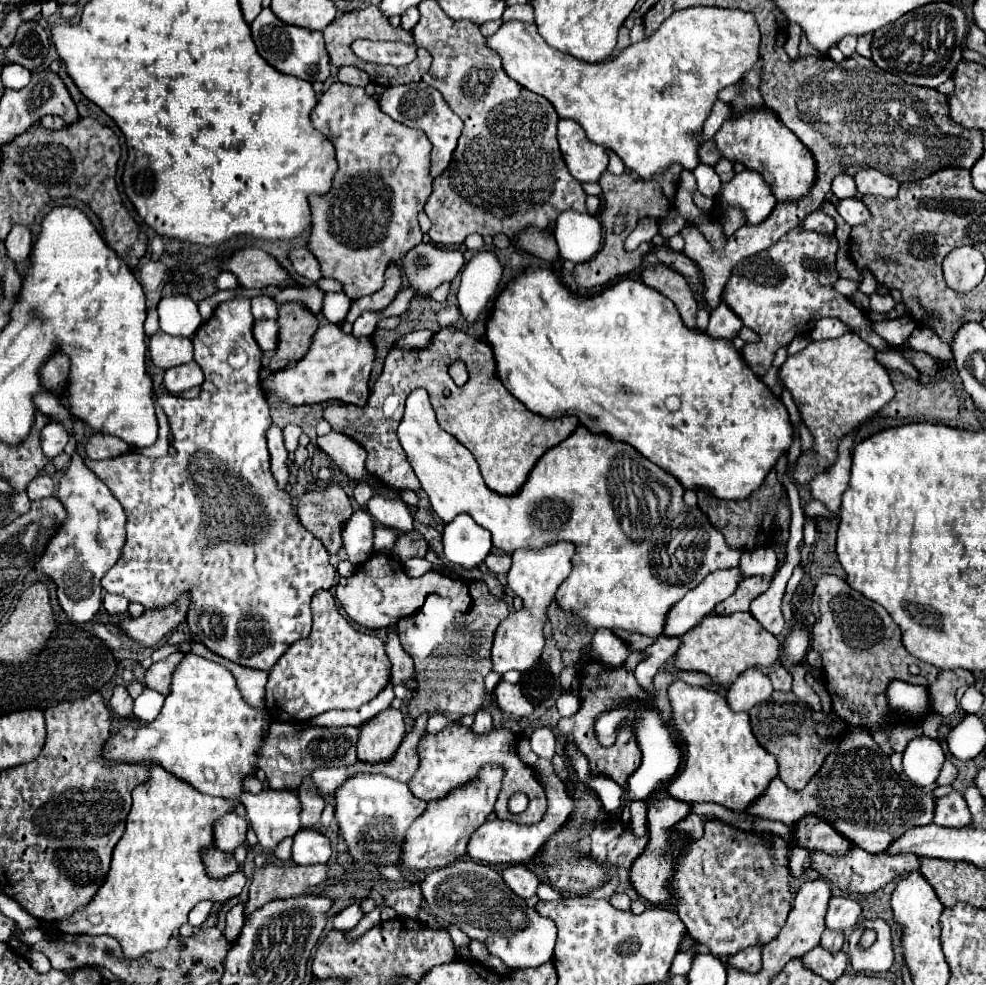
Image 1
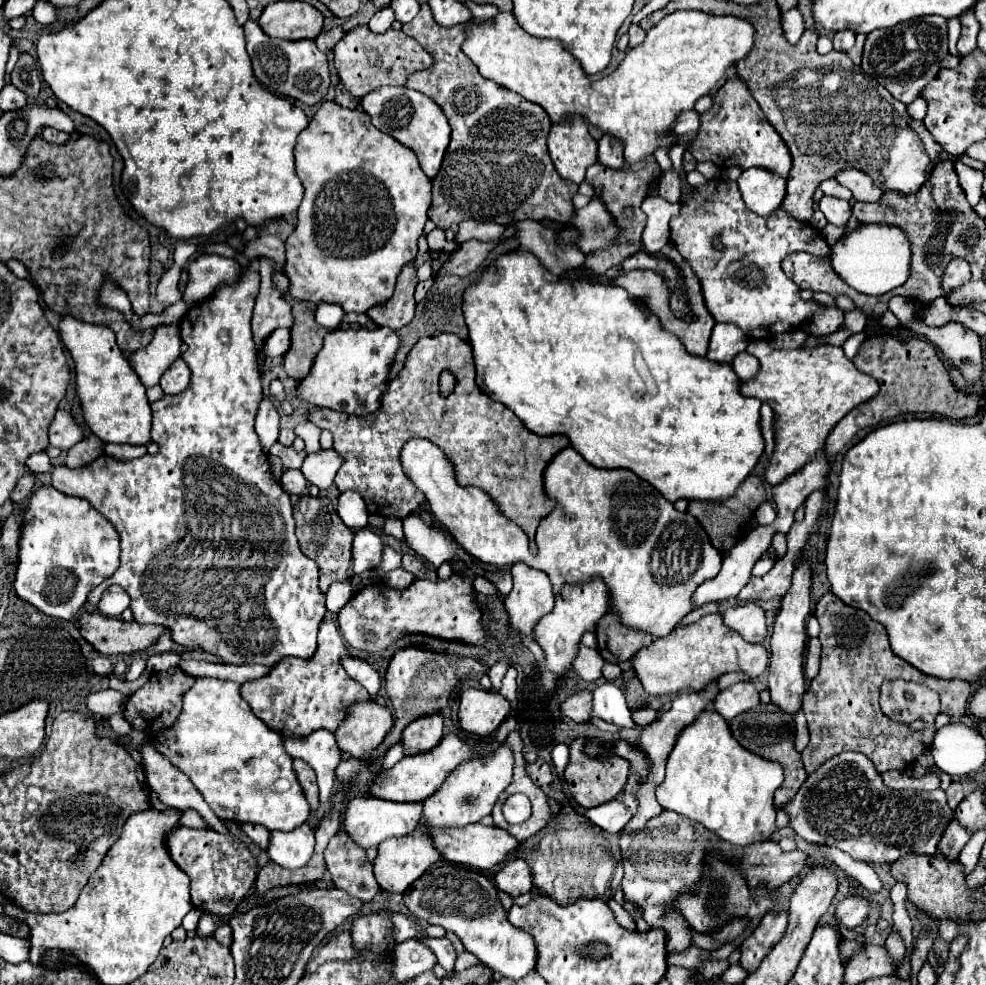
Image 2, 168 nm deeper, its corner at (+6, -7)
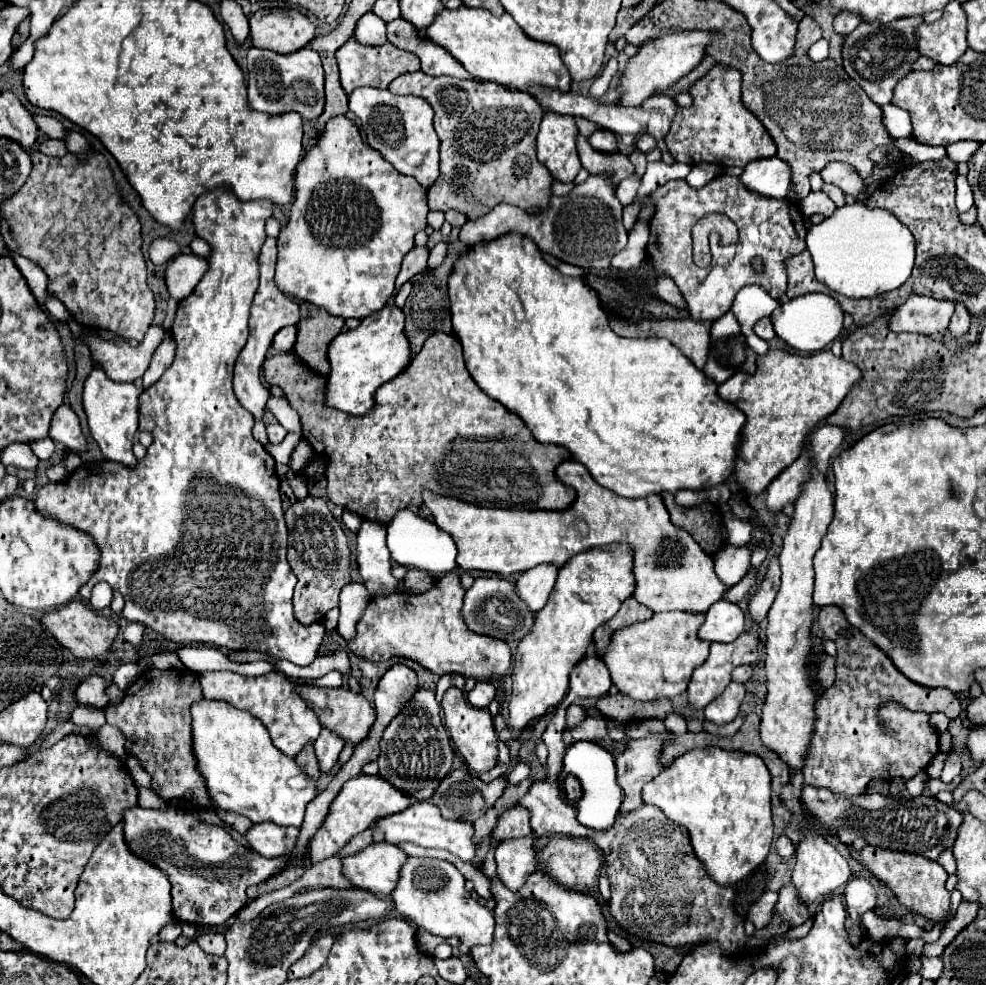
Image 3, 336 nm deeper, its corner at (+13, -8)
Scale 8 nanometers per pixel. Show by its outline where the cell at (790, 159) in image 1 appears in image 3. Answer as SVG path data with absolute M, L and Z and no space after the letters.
M715 65L691 87L693 105L679 109L673 129L665 137L669 153L687 165L715 163L721 167L745 167L749 161L775 155L775 143L761 121L741 101L741 73L733 67Z

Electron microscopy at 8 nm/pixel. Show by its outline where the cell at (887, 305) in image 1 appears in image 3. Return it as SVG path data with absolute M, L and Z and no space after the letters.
M911 295L901 307L893 311L889 319L889 329L893 333L923 333L929 337L943 335L955 313L953 301L937 301L933 297Z

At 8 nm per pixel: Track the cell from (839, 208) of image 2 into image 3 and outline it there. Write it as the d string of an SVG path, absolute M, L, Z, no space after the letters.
M819 191L819 193L809 193L807 197L805 197L805 201L801 201L801 211L803 211L803 215L815 215L815 213L819 213L819 215L823 215L823 217L831 217L833 215L833 211L835 211L837 207L833 205L833 201L823 193L823 191Z

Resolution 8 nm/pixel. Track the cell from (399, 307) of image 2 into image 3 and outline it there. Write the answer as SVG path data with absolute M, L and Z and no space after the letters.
M415 247L413 251L409 251L405 257L403 257L403 263L401 263L401 271L397 275L397 283L395 283L395 293L399 293L401 285L405 281L409 281L411 277L415 277L417 273L421 273L425 267L427 267L427 255L429 251L425 247Z

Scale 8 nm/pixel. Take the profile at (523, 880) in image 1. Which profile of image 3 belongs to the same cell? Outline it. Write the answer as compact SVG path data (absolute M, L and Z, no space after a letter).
M521 837L521 839L509 839L501 841L495 851L497 861L497 877L501 883L511 889L519 891L531 873L537 869L537 859L533 851L533 837Z

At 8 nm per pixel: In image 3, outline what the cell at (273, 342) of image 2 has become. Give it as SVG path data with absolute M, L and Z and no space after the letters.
M285 327L285 329L281 329L277 335L275 335L275 339L273 339L273 349L277 351L277 353L285 353L285 351L289 351L289 349L293 349L293 343L295 343L295 327Z

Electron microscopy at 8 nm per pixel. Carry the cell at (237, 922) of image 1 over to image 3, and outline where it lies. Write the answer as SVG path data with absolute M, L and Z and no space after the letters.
M203 933L197 937L197 943L213 955L223 955L225 953L225 939L223 933Z

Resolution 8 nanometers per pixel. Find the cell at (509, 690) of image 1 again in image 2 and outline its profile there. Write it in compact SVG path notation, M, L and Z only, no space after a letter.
M466 688L458 694L458 726L478 740L488 740L508 712L510 704L500 692Z

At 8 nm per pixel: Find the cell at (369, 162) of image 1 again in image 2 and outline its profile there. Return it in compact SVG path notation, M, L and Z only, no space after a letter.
M322 102L308 128L298 136L296 172L304 186L304 200L298 206L298 226L286 240L288 294L314 304L338 304L344 312L358 314L390 300L402 266L416 258L418 238L424 232L432 202L432 180L426 180L416 154L378 132L366 112Z

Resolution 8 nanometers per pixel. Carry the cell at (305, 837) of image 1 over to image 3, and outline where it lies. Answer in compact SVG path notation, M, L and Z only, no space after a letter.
M273 823L253 825L247 833L249 847L267 859L285 857L293 849L293 843L299 835L297 827L281 827Z

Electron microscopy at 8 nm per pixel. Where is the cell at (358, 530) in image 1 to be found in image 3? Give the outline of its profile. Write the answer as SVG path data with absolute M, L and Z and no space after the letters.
M365 519L357 533L357 569L371 595L403 591L403 581L391 575L385 525Z

